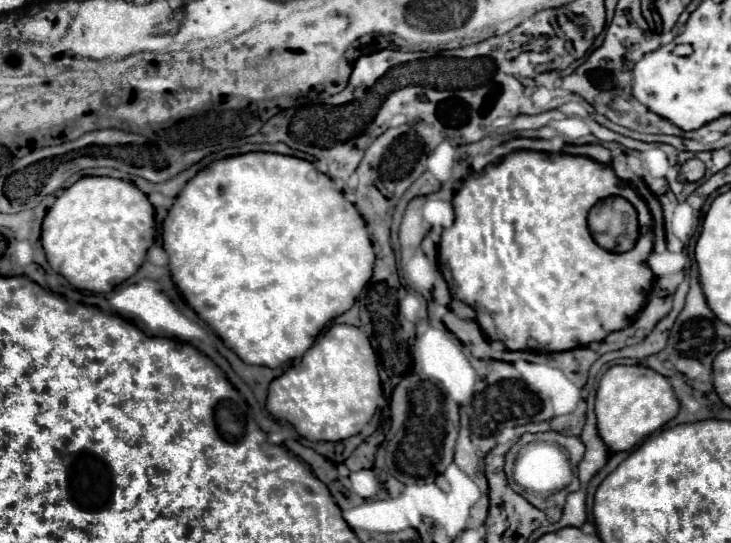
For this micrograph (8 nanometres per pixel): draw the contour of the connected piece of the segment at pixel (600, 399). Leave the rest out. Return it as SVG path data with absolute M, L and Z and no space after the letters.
M636 364L636 366L612 366L604 372L598 392L596 392L596 426L598 436L604 440L610 452L624 452L642 442L648 434L660 430L678 414L678 400L674 390L662 374L656 370Z

